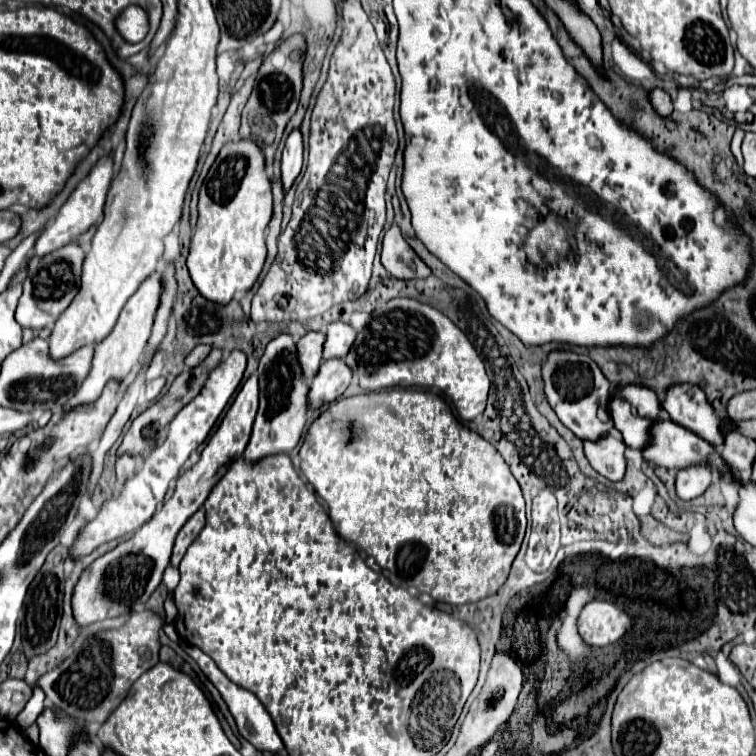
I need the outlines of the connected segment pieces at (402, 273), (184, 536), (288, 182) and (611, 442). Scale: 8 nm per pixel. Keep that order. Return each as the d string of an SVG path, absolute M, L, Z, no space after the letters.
M392 225L382 241L382 265L396 279L426 279L430 269L404 241L400 227Z
M202 507L202 509L198 509L198 511L186 521L186 525L180 529L180 533L178 533L178 537L175 539L174 549L172 549L170 565L178 567L180 559L182 559L184 553L186 553L186 549L188 549L190 543L200 535L200 531L204 529L204 525L206 525L206 509Z
M294 129L284 145L282 151L282 191L284 195L290 191L294 179L300 175L302 169L302 135L300 129Z
M612 429L606 437L602 437L596 443L584 441L586 459L602 477L610 481L622 481L626 473L624 451L626 451L624 439L616 429Z

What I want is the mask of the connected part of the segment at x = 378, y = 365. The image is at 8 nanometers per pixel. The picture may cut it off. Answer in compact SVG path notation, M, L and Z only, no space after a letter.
M390 299L370 315L368 325L356 335L356 341L344 357L364 391L390 387L436 387L448 395L458 415L472 421L486 407L490 379L468 337L438 309L416 299Z

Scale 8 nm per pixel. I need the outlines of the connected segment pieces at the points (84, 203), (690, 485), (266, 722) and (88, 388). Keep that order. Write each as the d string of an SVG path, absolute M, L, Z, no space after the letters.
M104 157L98 161L98 165L90 171L90 175L74 189L74 193L68 197L68 201L64 203L64 207L60 209L58 217L54 223L50 223L38 237L32 259L42 259L42 255L50 255L50 251L56 251L58 247L64 247L66 243L76 241L80 235L84 235L92 225L96 225L98 217L102 215L104 209L104 201L106 201L106 193L110 189L110 181L112 181L112 159Z
M694 465L678 471L676 475L676 495L682 501L692 501L700 497L710 485L710 467Z
M186 647L186 653L198 663L198 667L206 673L206 677L208 677L208 679L214 683L214 687L220 691L220 695L222 695L222 699L226 701L226 705L228 705L232 717L236 719L238 733L240 733L246 741L250 741L258 751L272 751L272 753L278 753L280 749L284 749L284 743L282 743L280 735L276 733L276 727L274 727L274 723L272 723L272 717L268 715L268 711L264 709L264 705L262 705L250 691L246 691L246 689L234 685L234 683L216 667L216 663L214 663L208 655L204 655L198 647Z
M154 273L140 285L138 293L134 293L128 299L126 307L122 309L122 315L118 317L118 323L114 325L114 331L102 343L94 345L94 359L92 359L90 375L82 381L82 385L76 389L74 397L62 407L62 411L72 411L74 407L78 407L82 403L94 403L94 399L98 399L98 395L102 395L102 389L108 381L126 383L130 371L138 365L138 359L150 337L154 313L158 309L158 299L160 299L160 273Z

